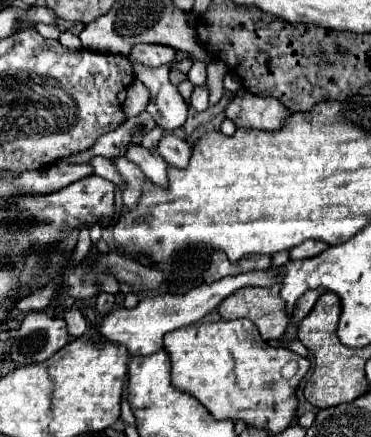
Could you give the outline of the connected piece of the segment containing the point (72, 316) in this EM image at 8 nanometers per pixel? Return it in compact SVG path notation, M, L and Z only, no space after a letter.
M69 309L67 315L65 315L65 321L67 321L67 327L69 327L69 333L73 337L81 337L87 329L87 323L85 323L85 317L81 315L79 309Z

